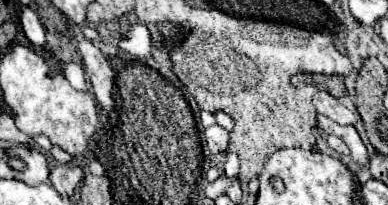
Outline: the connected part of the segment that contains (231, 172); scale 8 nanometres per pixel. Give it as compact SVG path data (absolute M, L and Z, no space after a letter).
M234 153L227 154L227 160L225 163L224 173L228 177L238 176L240 171L240 160Z

